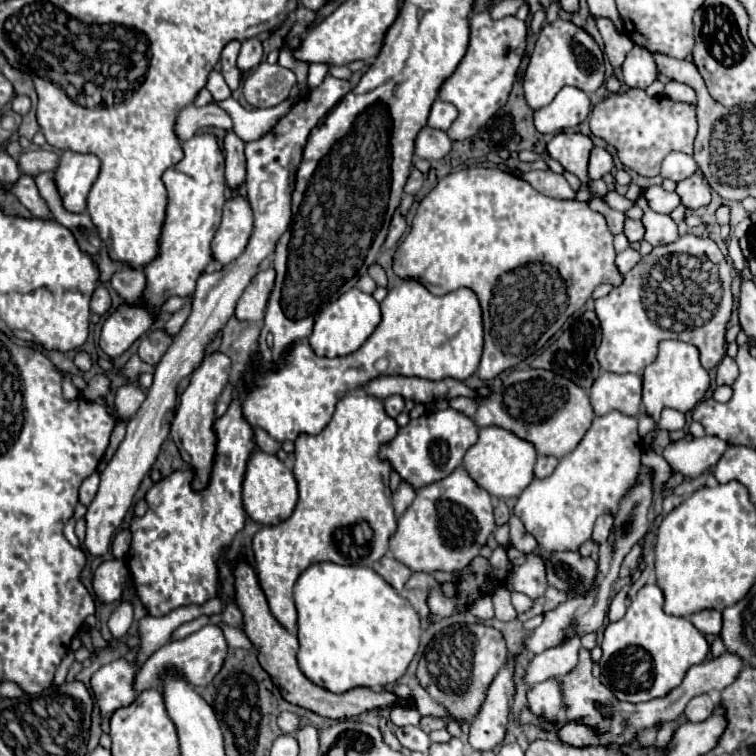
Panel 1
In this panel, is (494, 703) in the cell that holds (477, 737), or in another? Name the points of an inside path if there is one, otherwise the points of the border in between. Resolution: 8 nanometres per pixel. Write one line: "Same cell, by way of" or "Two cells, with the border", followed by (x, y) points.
Same cell, by way of (477, 735)

